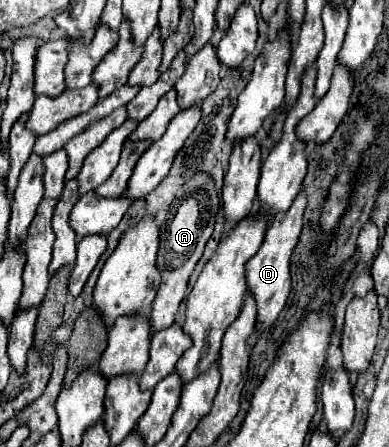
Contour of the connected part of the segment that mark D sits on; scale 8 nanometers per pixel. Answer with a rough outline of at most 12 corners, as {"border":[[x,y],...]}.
{"border":[[307,195],[275,215],[247,263],[257,331],[277,319],[291,289],[289,259]]}

